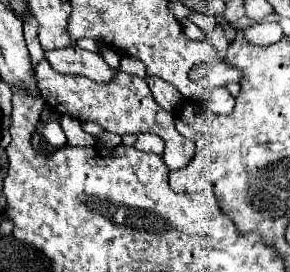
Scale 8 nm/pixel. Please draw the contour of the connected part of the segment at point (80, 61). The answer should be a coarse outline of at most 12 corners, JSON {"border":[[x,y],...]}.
{"border":[[79,46],[47,50],[61,74],[109,82],[115,74],[99,54]]}

